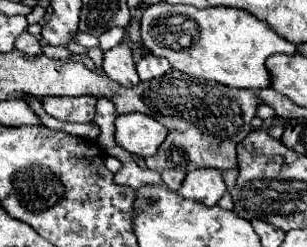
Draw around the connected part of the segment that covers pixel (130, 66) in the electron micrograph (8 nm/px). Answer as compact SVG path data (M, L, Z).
M117 44L115 48L105 52L103 70L107 72L109 78L113 78L115 82L119 82L125 88L139 84L133 54L131 54L131 48L127 44Z

